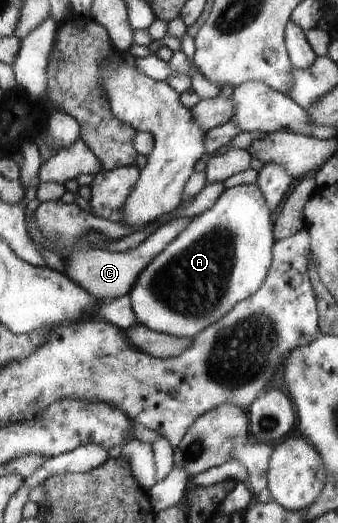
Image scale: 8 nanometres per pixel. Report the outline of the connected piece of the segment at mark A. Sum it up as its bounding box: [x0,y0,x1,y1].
[130,185,277,338]

